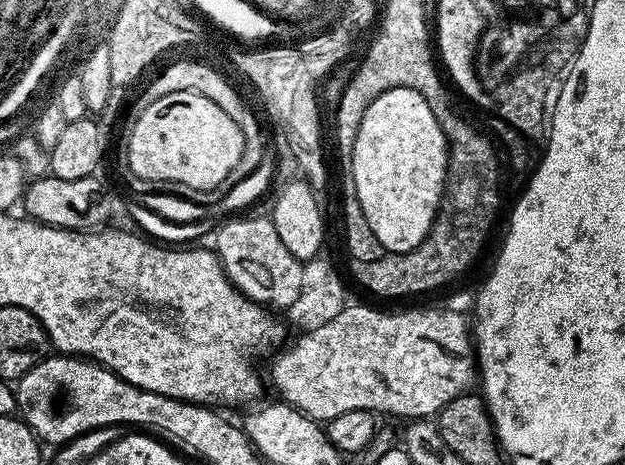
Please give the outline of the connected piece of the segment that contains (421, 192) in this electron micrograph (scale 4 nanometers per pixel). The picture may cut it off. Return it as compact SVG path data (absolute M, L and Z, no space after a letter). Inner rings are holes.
M406 87L391 89L366 107L354 139L352 174L358 203L362 203L362 215L366 215L370 231L374 231L385 251L405 253L418 247L432 230L432 220L436 218L448 180L448 140L444 138L442 127L438 127L432 107L418 91Z

